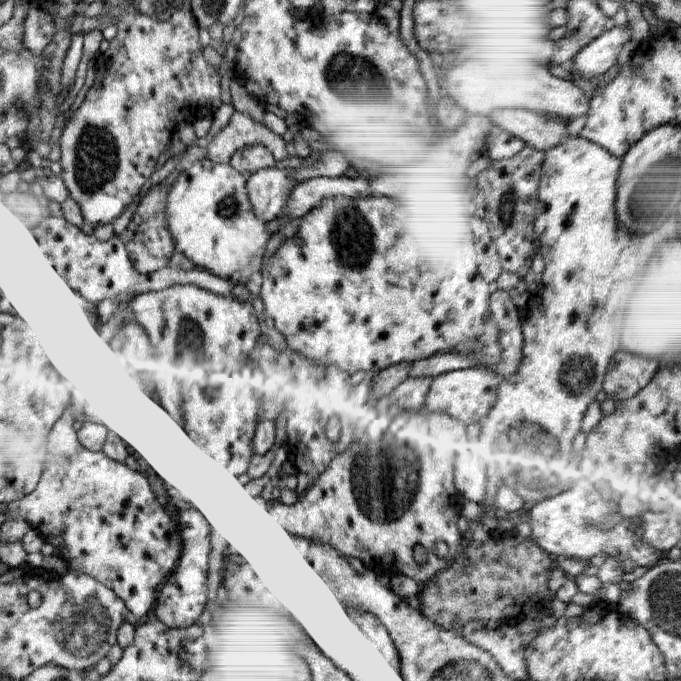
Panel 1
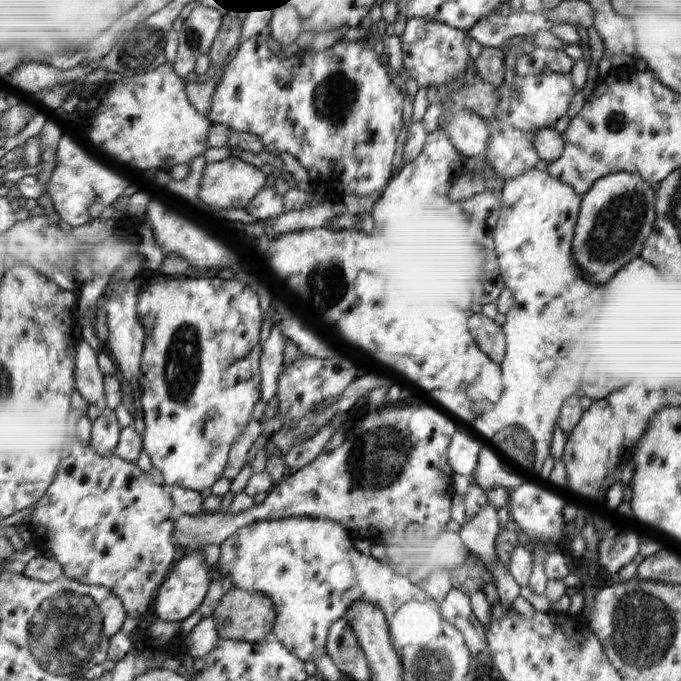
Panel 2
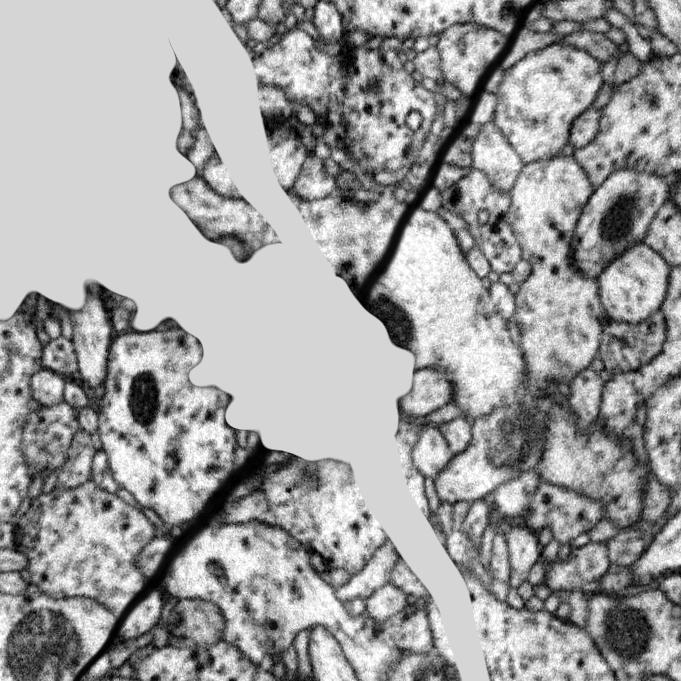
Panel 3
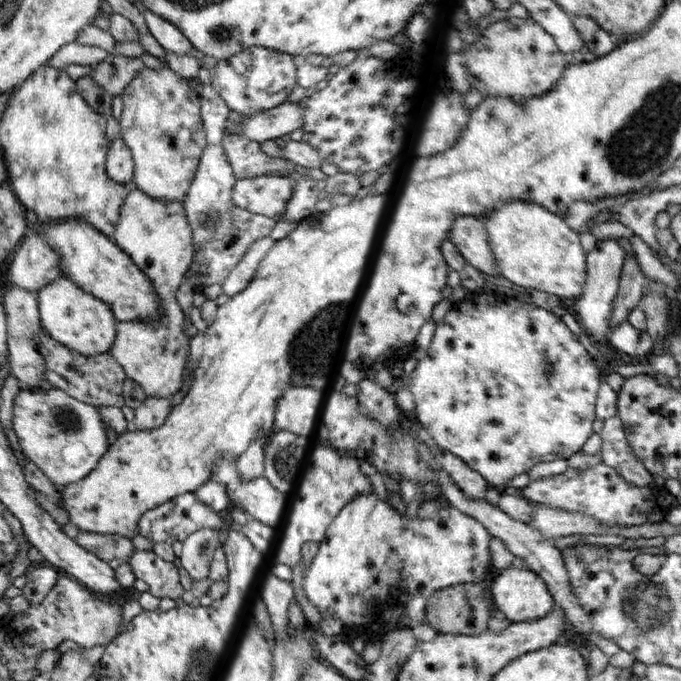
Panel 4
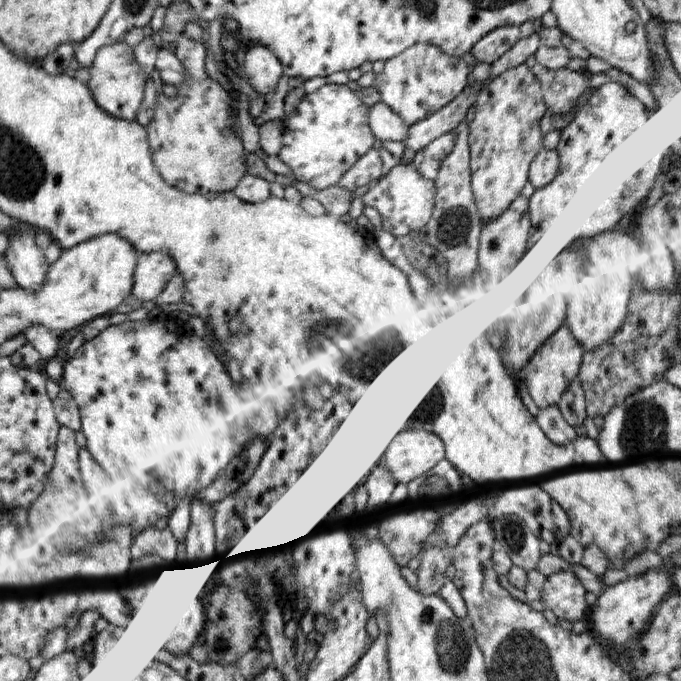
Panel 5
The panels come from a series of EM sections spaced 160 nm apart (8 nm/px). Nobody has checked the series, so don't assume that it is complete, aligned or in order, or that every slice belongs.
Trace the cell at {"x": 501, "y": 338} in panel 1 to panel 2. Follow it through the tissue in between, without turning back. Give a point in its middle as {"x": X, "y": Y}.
{"x": 490, "y": 339}

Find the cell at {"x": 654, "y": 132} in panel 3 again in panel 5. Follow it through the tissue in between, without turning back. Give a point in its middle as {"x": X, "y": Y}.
{"x": 598, "y": 148}

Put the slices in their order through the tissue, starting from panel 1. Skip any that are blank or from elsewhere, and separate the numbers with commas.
1, 2, 3, 4, 5

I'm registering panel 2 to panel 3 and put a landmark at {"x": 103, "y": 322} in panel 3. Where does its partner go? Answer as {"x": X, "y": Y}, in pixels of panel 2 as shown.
{"x": 123, "y": 275}

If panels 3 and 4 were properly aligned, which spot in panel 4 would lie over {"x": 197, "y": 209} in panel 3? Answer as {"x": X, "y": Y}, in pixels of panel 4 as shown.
{"x": 463, "y": 169}

